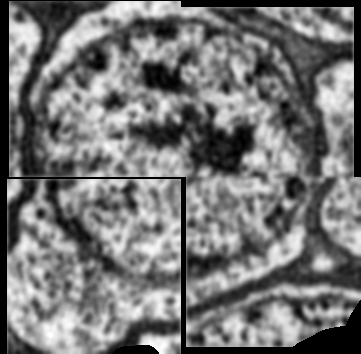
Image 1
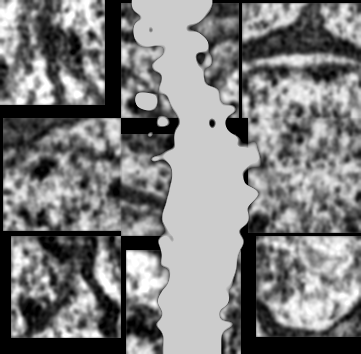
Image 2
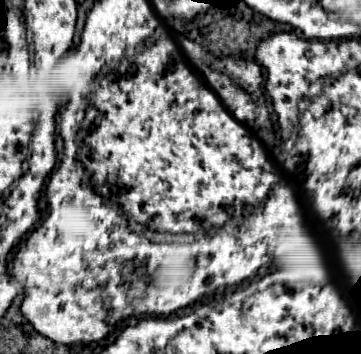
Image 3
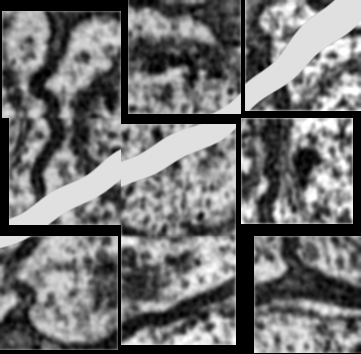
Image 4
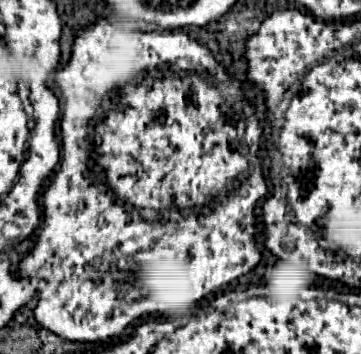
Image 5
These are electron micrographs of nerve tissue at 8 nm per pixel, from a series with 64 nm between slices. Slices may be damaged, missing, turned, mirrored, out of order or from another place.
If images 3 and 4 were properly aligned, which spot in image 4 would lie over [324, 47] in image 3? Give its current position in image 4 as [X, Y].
[352, 42]

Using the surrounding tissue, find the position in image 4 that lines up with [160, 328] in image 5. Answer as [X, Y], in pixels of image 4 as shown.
[161, 327]

